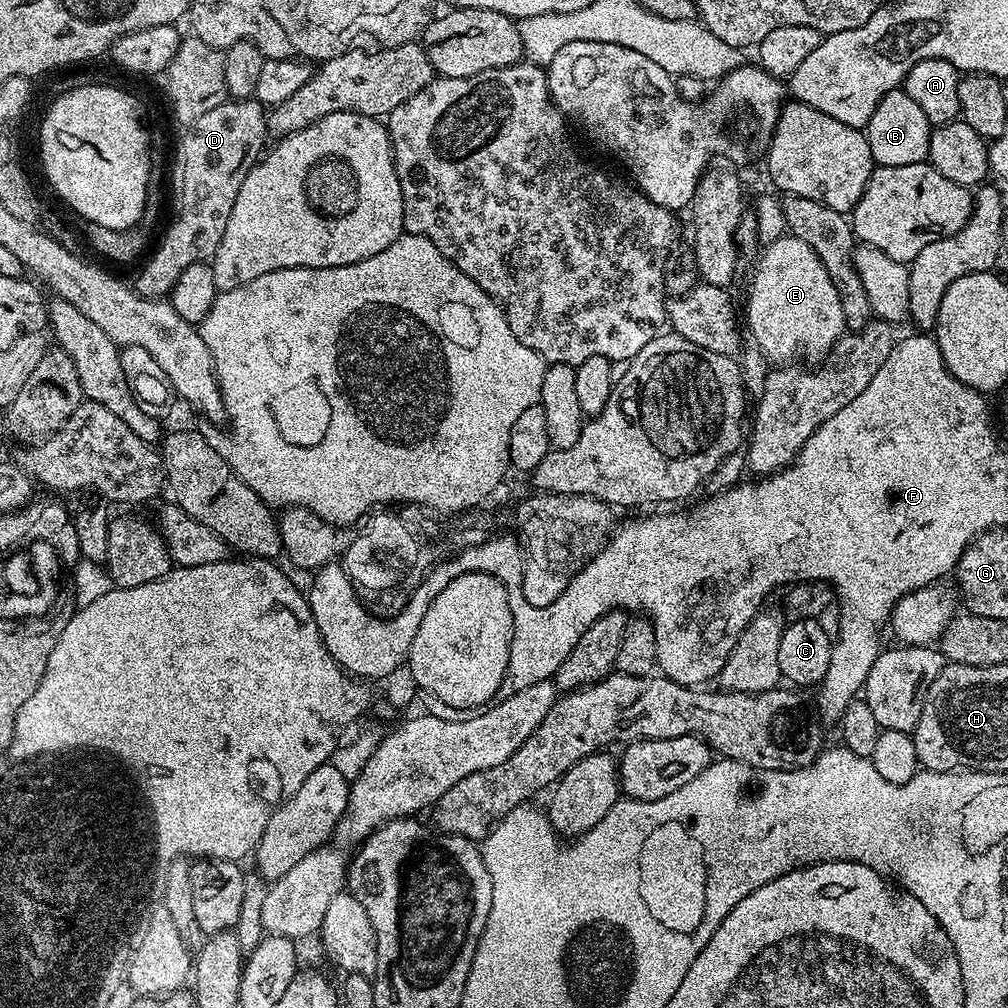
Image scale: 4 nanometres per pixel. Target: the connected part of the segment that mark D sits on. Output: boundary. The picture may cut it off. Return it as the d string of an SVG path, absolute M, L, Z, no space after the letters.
M255 98L246 100L227 99L222 106L214 106L207 114L202 114L193 124L187 125L180 136L180 145L176 148L176 161L170 164L170 184L172 180L172 212L176 220L168 224L164 237L155 245L154 251L143 261L144 269L140 277L134 281L134 288L141 296L164 298L171 293L174 282L182 275L186 266L194 266L201 262L211 261L218 250L218 242L222 242L222 234L226 230L226 222L232 217L234 198L238 198L238 190L242 182L261 159L265 151L264 139L269 139L268 118L265 105Z

